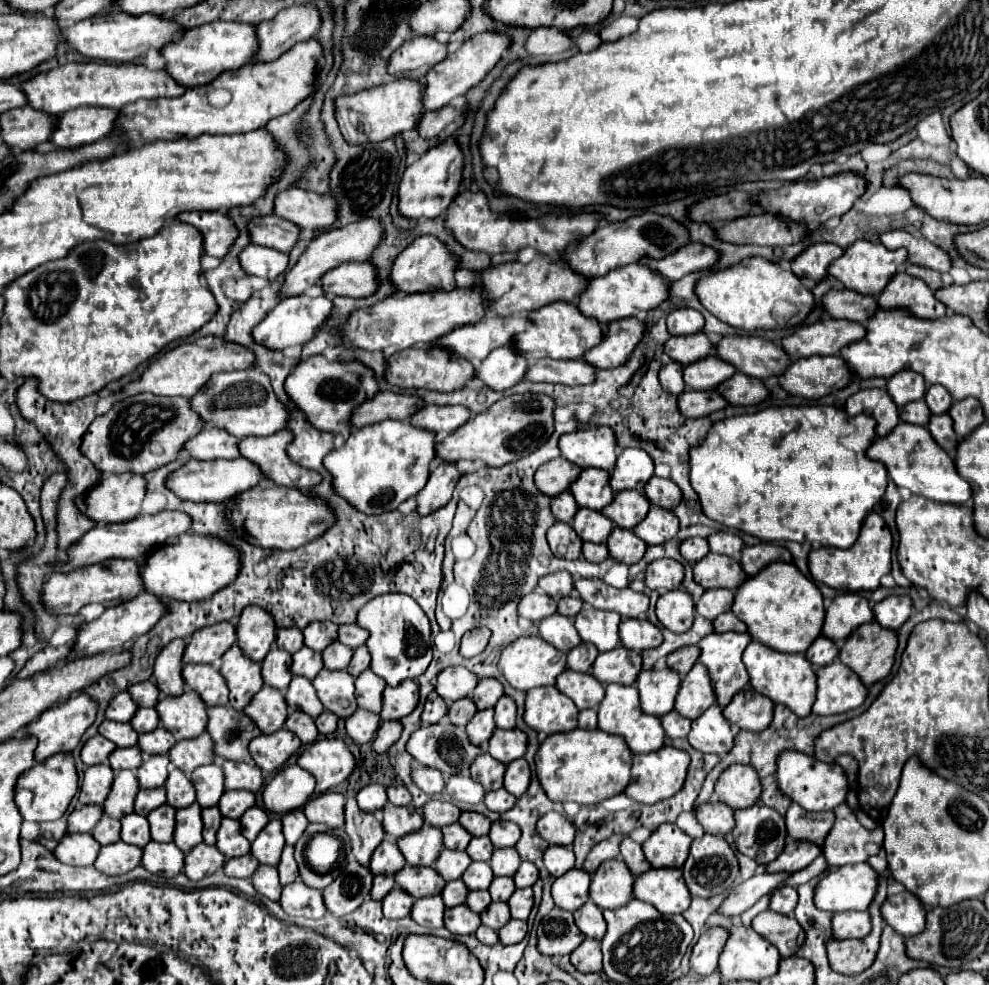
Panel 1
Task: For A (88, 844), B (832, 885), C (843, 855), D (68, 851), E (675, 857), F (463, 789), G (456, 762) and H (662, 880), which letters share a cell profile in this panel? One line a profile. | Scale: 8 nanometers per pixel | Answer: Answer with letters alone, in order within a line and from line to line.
A D
B
C
E
F
G
H

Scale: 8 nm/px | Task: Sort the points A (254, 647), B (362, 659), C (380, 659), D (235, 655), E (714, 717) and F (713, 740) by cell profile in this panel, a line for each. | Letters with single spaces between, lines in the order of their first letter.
A
B
C
D
E F

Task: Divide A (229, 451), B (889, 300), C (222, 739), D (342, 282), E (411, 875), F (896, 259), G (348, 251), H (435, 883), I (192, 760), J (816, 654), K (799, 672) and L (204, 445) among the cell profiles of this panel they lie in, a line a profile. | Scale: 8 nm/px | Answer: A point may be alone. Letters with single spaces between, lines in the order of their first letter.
A L
B
C
D
E H
F
G
I
J
K

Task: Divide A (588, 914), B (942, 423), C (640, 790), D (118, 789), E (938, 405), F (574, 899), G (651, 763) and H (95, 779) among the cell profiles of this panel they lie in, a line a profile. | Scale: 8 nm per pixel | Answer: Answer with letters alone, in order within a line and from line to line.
A
B
C G
D
E
F
H

